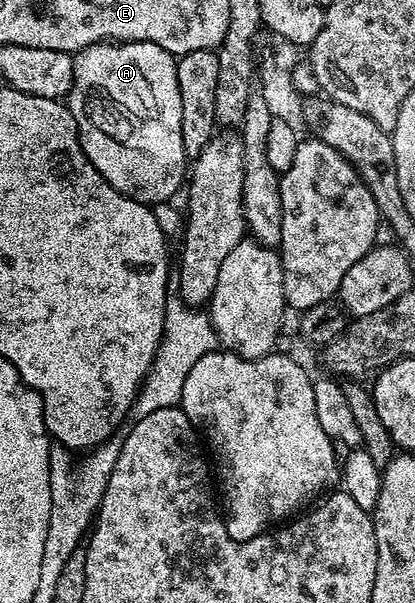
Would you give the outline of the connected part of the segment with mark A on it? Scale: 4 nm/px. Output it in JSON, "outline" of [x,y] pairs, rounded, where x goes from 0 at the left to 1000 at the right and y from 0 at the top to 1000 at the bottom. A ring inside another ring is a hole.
{"outline":[[[260,66],[236,70],[222,76],[207,76],[202,83],[188,85],[176,98],[176,139],[171,141],[171,151],[164,153],[157,164],[157,174],[171,181],[171,191],[186,206],[190,237],[200,247],[200,255],[224,272],[224,279],[234,279],[239,290],[265,308],[282,312],[282,318],[306,322],[320,332],[347,338],[402,335],[431,313],[434,320],[443,313],[446,297],[455,289],[455,259],[446,252],[446,239],[436,226],[436,146],[427,139],[424,91],[398,86],[398,80],[388,80],[366,70],[289,70],[284,66]]]}

